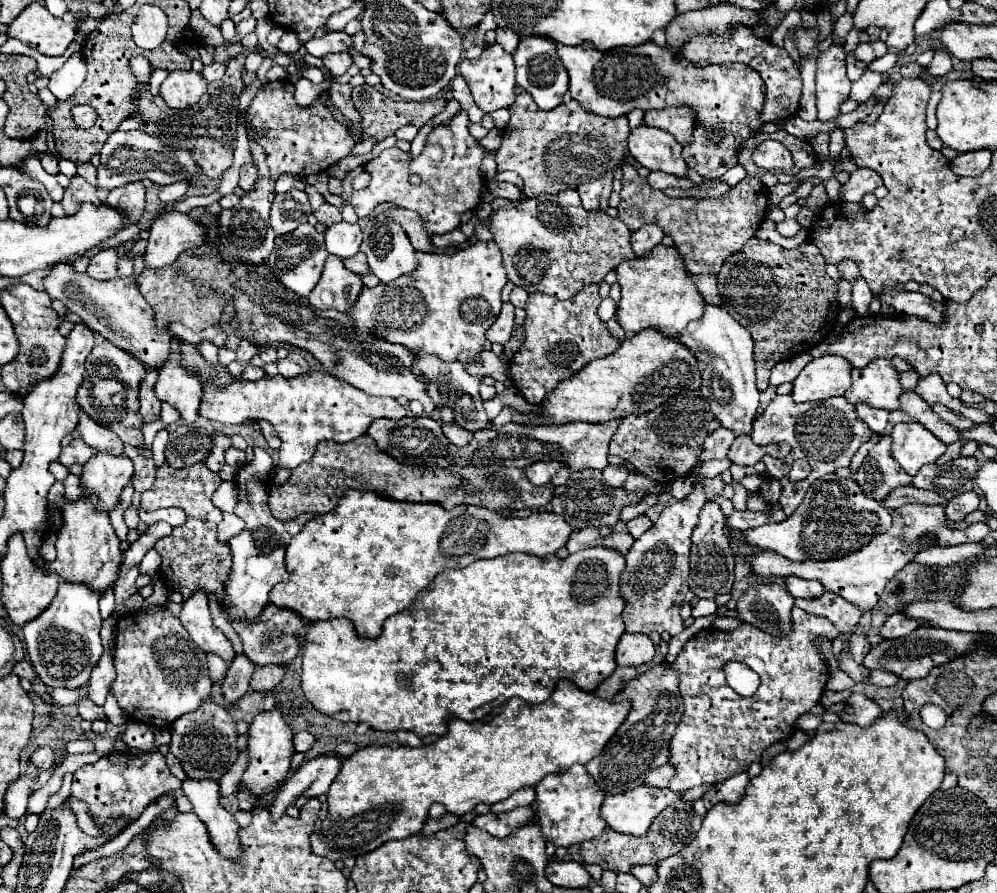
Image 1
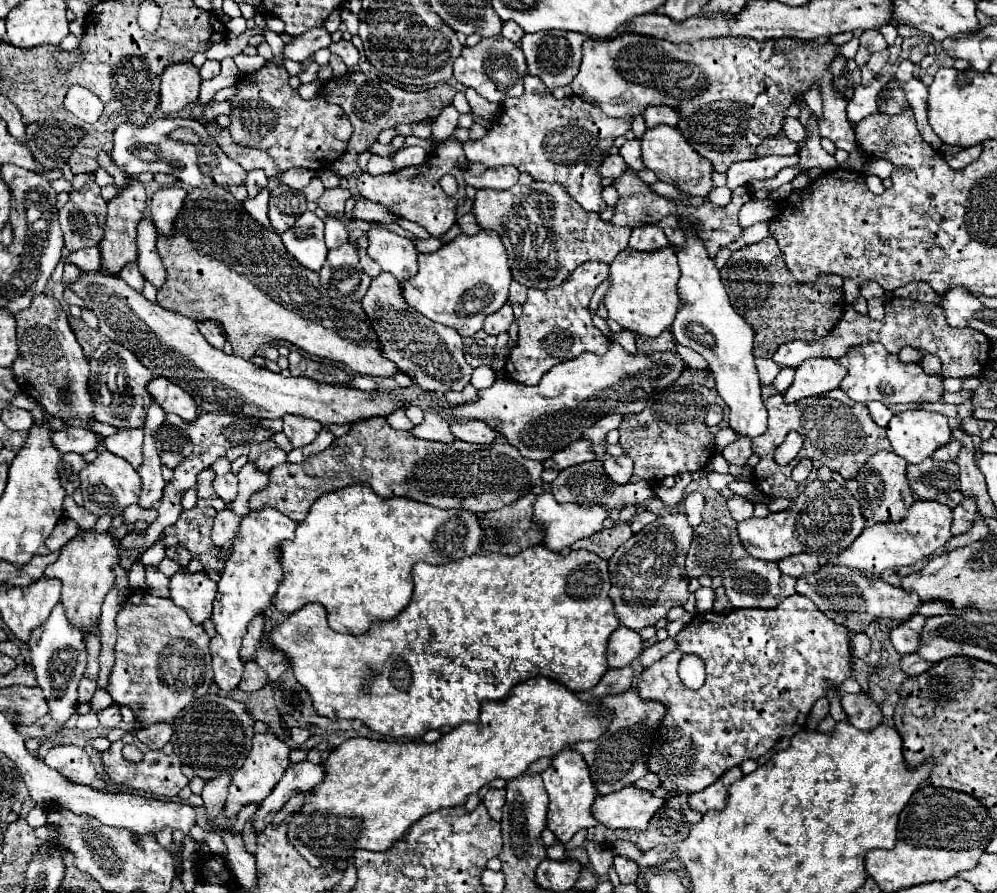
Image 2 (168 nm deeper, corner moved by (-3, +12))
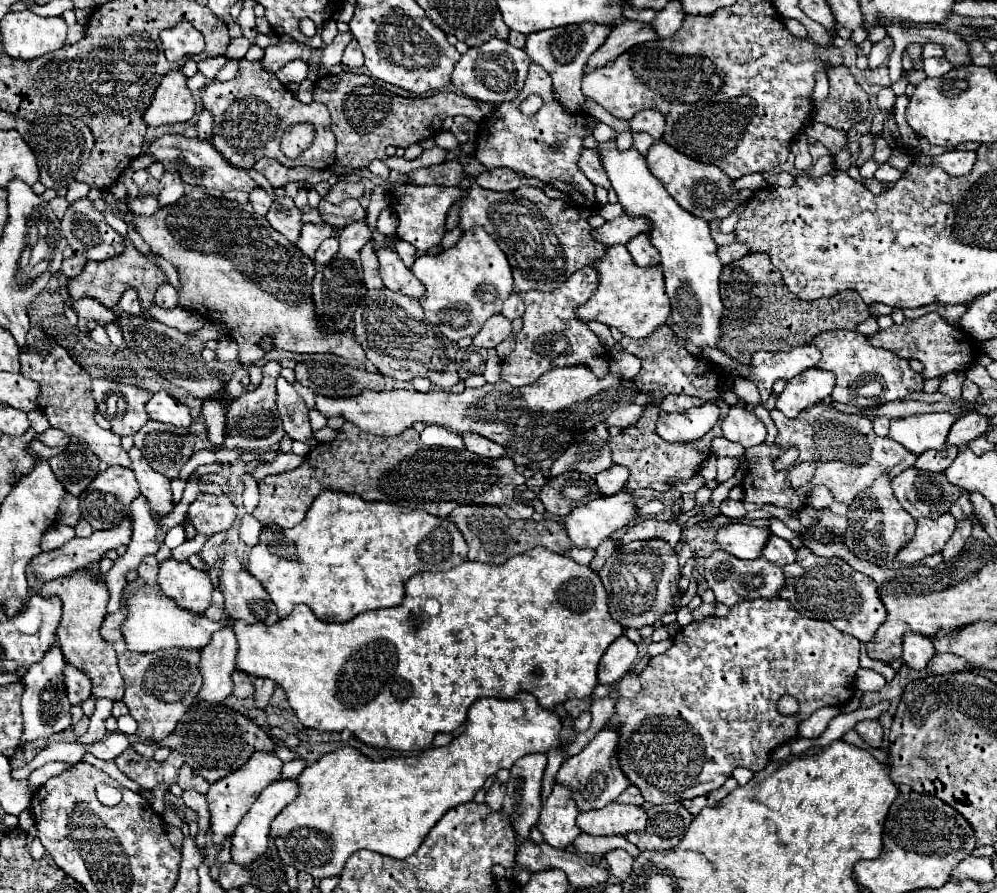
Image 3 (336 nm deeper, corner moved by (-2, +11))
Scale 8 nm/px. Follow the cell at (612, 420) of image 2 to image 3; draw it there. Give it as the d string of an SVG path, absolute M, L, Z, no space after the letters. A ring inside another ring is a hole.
M631 403L627 407L617 407L615 411L609 415L609 419L605 423L609 425L617 425L617 427L631 427L633 423L639 421L639 417L643 415L643 407L637 403Z

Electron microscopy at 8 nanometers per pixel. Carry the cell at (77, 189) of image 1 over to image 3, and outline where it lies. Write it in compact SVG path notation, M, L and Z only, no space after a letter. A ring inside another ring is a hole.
M79 199L65 211L61 231L73 253L83 255L87 261L105 261L125 249L121 235L105 223L103 213L89 199Z

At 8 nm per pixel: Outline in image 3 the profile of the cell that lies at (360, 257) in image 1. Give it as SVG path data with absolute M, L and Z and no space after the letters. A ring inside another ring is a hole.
M367 245L361 253L361 261L363 261L363 283L367 289L381 289L383 281L379 275L379 263L377 257L373 253L373 247Z

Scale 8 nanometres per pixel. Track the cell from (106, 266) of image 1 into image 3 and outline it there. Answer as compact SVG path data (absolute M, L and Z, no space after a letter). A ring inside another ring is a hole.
M73 255L69 259L63 259L63 265L61 265L61 271L71 279L71 277L77 277L81 273L81 269L85 267L87 259L83 255Z

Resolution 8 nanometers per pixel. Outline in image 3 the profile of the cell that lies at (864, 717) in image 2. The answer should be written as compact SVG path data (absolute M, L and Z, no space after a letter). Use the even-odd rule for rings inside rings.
M859 721L855 725L855 731L859 733L859 737L869 743L871 747L881 747L883 741L883 729L879 725L879 721Z

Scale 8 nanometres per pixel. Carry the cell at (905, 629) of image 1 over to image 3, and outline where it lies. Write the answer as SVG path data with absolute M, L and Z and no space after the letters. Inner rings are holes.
M917 633L905 637L903 659L909 669L915 669L915 671L927 669L929 661L935 657L935 653L937 651L935 651L931 639L925 639L923 635L917 635Z

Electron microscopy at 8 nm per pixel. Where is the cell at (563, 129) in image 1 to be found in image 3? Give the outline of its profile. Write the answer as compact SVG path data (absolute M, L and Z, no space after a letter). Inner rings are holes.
M531 63L521 95L517 95L517 99L513 101L501 103L491 113L491 117L487 117L487 123L481 125L475 159L489 169L509 167L515 171L523 171L527 177L539 177L543 183L569 195L579 207L595 209L595 185L577 167L577 159L583 149L583 139L589 131L593 131L593 125L587 121L587 115L565 113L559 101L555 101L555 97L551 95L549 73L543 67ZM533 93L543 97L543 107L535 115L527 117L519 111L519 105Z

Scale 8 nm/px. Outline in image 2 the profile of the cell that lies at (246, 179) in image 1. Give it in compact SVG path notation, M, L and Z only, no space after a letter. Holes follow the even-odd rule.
M250 170L246 176L246 188L248 188L248 196L254 196L260 188L268 186L268 178L264 174L264 170Z

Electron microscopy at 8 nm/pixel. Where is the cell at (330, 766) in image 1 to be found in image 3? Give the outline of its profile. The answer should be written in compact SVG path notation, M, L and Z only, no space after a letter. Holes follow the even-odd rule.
M291 779L285 781L273 781L269 787L263 789L263 793L257 797L257 801L253 803L253 807L245 813L245 817L241 819L241 823L237 825L233 837L231 837L231 859L233 863L247 867L251 865L255 859L259 859L261 855L265 855L269 851L269 827L271 821L281 813L281 809L285 805L289 805L297 795L297 783Z

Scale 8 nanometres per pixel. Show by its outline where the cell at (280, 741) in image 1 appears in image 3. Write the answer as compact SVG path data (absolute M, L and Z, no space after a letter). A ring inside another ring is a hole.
M257 751L257 755L253 755L243 767L239 767L237 771L233 771L225 779L221 779L209 787L205 797L207 797L207 805L209 805L209 813L211 813L211 827L209 829L211 829L211 843L213 845L223 845L223 841L233 835L237 823L243 819L245 811L249 811L249 807L255 803L257 795L269 783L279 779L281 767L283 767L283 761L275 753Z

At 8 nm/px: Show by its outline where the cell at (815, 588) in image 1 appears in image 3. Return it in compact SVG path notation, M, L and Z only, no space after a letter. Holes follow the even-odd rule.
M769 535L765 547L763 547L763 557L769 559L771 563L779 565L779 567L785 567L787 563L793 563L795 559L795 549L789 545L789 541L777 537L777 535Z

